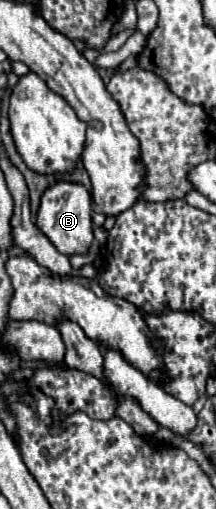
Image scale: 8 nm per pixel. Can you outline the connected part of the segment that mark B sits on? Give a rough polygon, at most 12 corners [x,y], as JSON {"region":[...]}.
{"region":[[56,181],[40,199],[36,227],[64,255],[86,253],[90,193]]}

